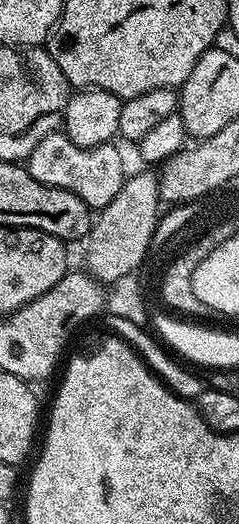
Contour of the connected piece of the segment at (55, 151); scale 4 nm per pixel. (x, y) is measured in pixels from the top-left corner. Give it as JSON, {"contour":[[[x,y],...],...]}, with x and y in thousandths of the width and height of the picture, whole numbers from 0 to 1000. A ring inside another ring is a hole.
{"contour":[[[230,248],[134,286],[100,307],[100,319],[151,347],[318,370],[381,401],[423,401],[452,393],[469,378],[502,366],[536,324],[510,315],[510,298],[477,284],[473,273],[423,275],[397,282],[339,282],[276,261],[272,250]]]}

